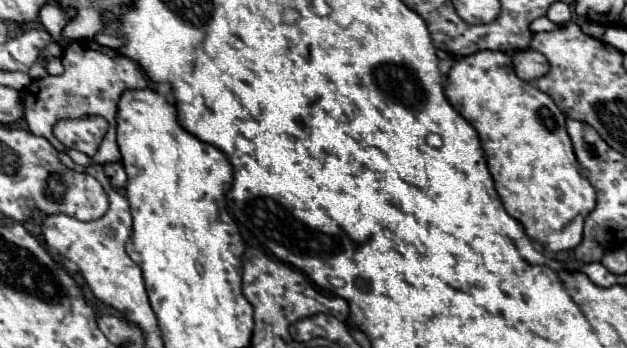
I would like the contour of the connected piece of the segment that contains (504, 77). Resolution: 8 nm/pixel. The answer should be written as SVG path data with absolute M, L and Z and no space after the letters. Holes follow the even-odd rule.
M477 51L477 53L473 53L473 55L461 57L459 61L455 61L455 65L451 67L451 71L449 71L449 75L447 75L447 87L445 87L447 101L455 107L455 111L459 111L459 113L463 115L463 119L465 119L471 127L475 127L475 131L477 131L477 135L479 135L479 141L481 141L481 147L485 149L489 173L491 173L491 177L493 177L493 181L495 181L495 189L497 189L497 193L499 193L499 197L501 197L501 201L503 201L503 205L505 205L505 211L525 227L525 233L527 233L531 239L543 241L547 249L551 249L551 251L575 249L575 247L583 241L583 221L585 221L585 217L591 213L591 209L595 207L595 189L593 189L593 185L579 173L579 163L577 163L577 157L575 157L573 147L571 147L571 139L569 139L567 129L565 129L565 115L561 113L561 109L553 103L553 99L551 99L547 93L535 89L531 83L521 81L521 79L515 75L515 71L509 71L509 67L511 67L511 57L509 57L507 53L501 53L501 51ZM497 89L501 89L501 95L503 95L501 99L507 99L505 103L509 103L509 101L511 101L511 103L509 103L509 105L481 105L483 101L495 101L495 91L497 91Z

